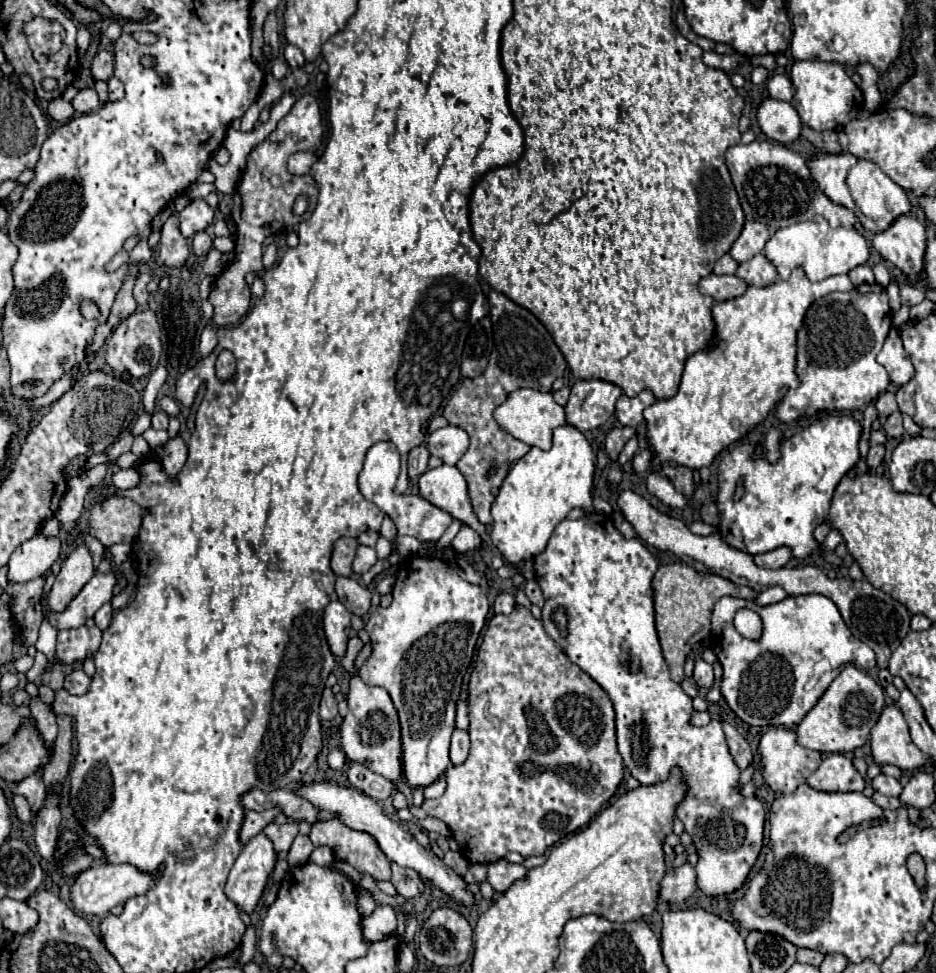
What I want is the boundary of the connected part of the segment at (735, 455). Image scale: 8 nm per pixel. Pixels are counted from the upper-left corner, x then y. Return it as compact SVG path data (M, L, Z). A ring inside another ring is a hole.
M831 412L829 416L817 418L813 424L805 426L801 432L793 434L791 438L781 440L779 450L781 458L777 462L767 460L767 452L761 450L757 456L757 444L741 444L731 450L719 464L717 476L717 508L719 508L719 534L725 544L747 552L751 556L771 552L779 546L789 546L795 552L795 558L807 558L813 550L817 550L817 542L813 538L813 530L819 520L825 516L831 496L839 480L859 462L859 438L861 438L861 424L849 416ZM737 486L743 486L745 494L739 502L733 502L733 494Z

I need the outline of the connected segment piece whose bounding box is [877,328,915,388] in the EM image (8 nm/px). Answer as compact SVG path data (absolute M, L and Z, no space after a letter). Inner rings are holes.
M893 328L885 340L885 346L883 350L879 352L877 356L877 362L881 366L885 366L885 370L889 372L889 378L891 382L901 388L905 386L913 376L915 376L915 368L913 368L913 362L911 358L907 356L903 344L901 344L901 338L899 338L899 332Z

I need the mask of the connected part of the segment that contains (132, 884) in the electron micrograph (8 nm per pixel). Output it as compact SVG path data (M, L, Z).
M101 864L101 866L93 866L93 868L87 868L83 870L69 894L71 894L71 904L73 904L73 910L77 914L83 914L83 916L103 916L107 914L113 906L119 906L119 904L125 904L129 898L133 896L139 896L143 892L147 892L147 888L151 888L153 884L153 876L147 876L143 872L139 872L137 868L131 868L129 864Z

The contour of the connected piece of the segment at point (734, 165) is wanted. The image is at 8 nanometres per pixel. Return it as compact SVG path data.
M755 140L747 146L737 144L725 152L725 160L743 212L749 220L759 220L773 230L809 220L817 214L821 214L833 228L839 224L851 228L857 222L851 210L829 200L825 192L817 186L817 182L811 182L811 170L807 166L807 160L795 150L785 148L783 144L775 144L769 140Z

